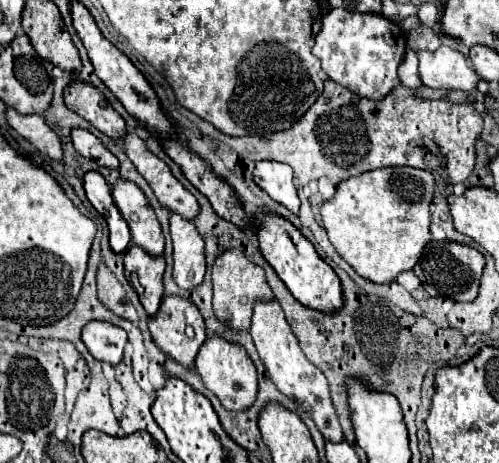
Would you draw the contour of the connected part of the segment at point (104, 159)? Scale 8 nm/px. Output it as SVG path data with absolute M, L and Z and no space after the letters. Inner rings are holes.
M72 128L70 138L76 152L80 152L84 158L90 158L90 160L94 158L100 166L106 166L106 168L118 168L118 158L90 130Z

